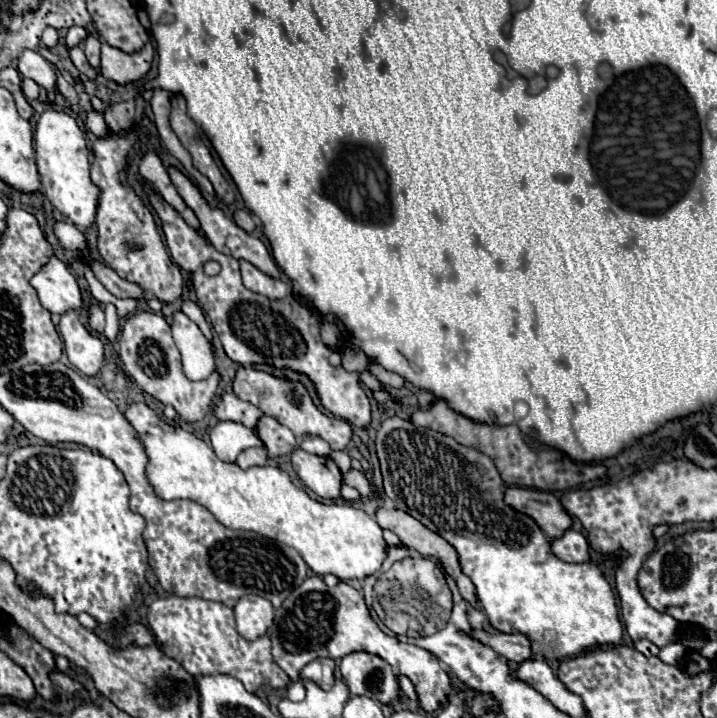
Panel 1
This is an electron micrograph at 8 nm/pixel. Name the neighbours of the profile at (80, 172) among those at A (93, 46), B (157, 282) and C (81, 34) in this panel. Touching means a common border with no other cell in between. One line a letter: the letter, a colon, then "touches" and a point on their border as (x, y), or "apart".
A: apart
B: touches (93, 183)
C: apart

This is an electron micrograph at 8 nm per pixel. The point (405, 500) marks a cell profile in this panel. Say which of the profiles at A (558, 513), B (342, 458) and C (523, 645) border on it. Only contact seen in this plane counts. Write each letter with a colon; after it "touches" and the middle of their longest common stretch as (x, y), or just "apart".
A: touches (525, 514)
B: apart
C: touches (521, 633)

